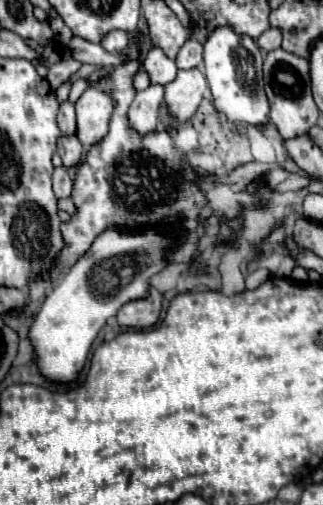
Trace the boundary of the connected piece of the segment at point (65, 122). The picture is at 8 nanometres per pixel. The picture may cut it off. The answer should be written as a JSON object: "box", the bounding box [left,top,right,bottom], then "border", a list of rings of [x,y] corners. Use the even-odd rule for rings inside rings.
{"box":[58,101,76,135],"border":[[[72,101],[60,103],[58,127],[64,135],[74,135],[76,133],[76,113],[74,113],[74,103]]]}

